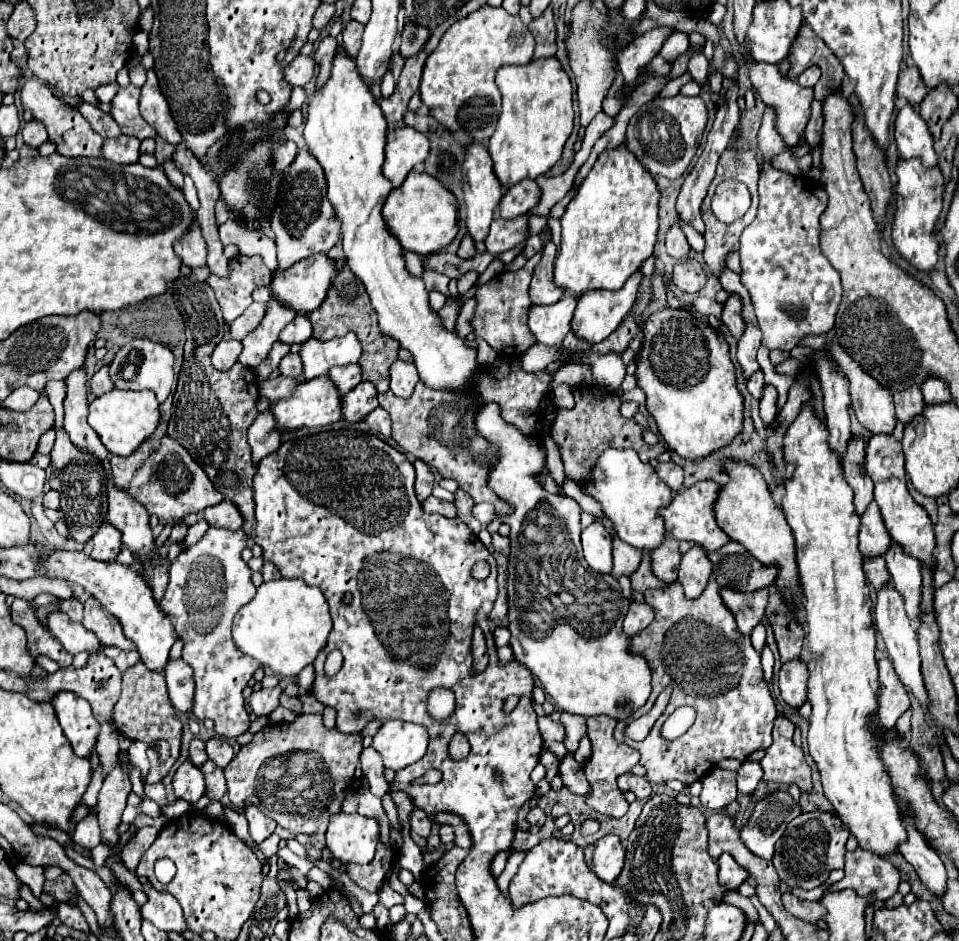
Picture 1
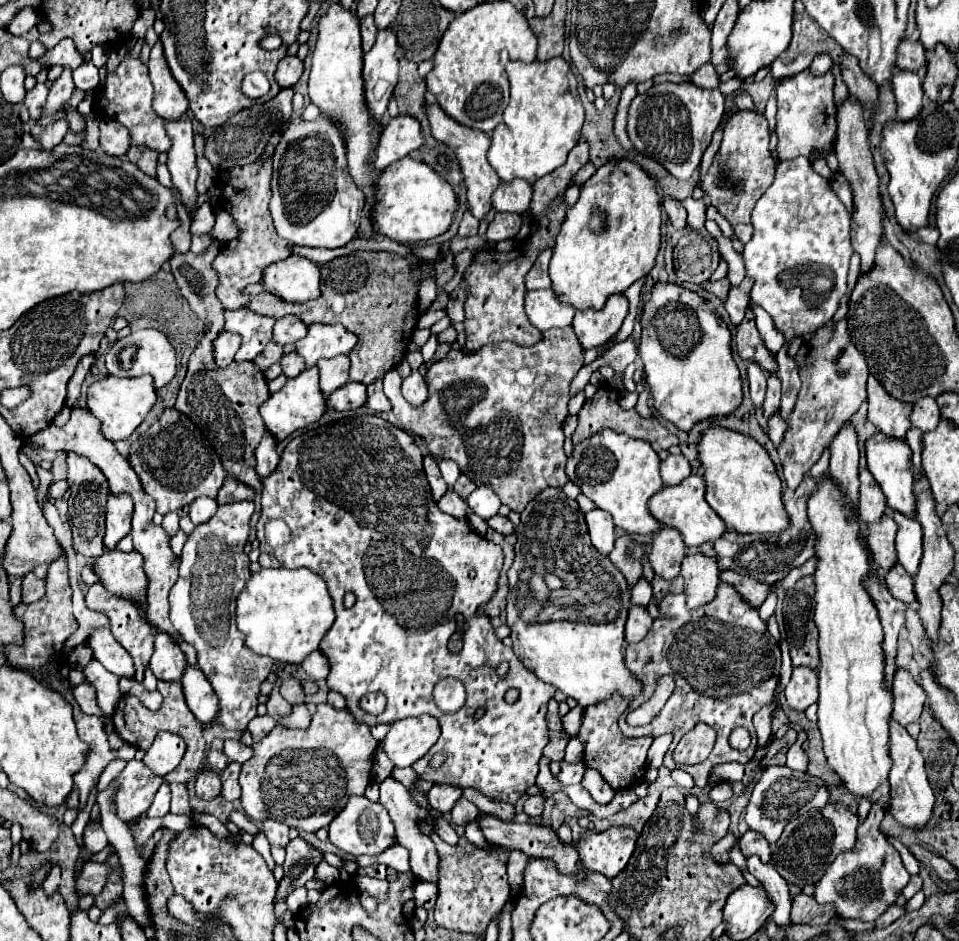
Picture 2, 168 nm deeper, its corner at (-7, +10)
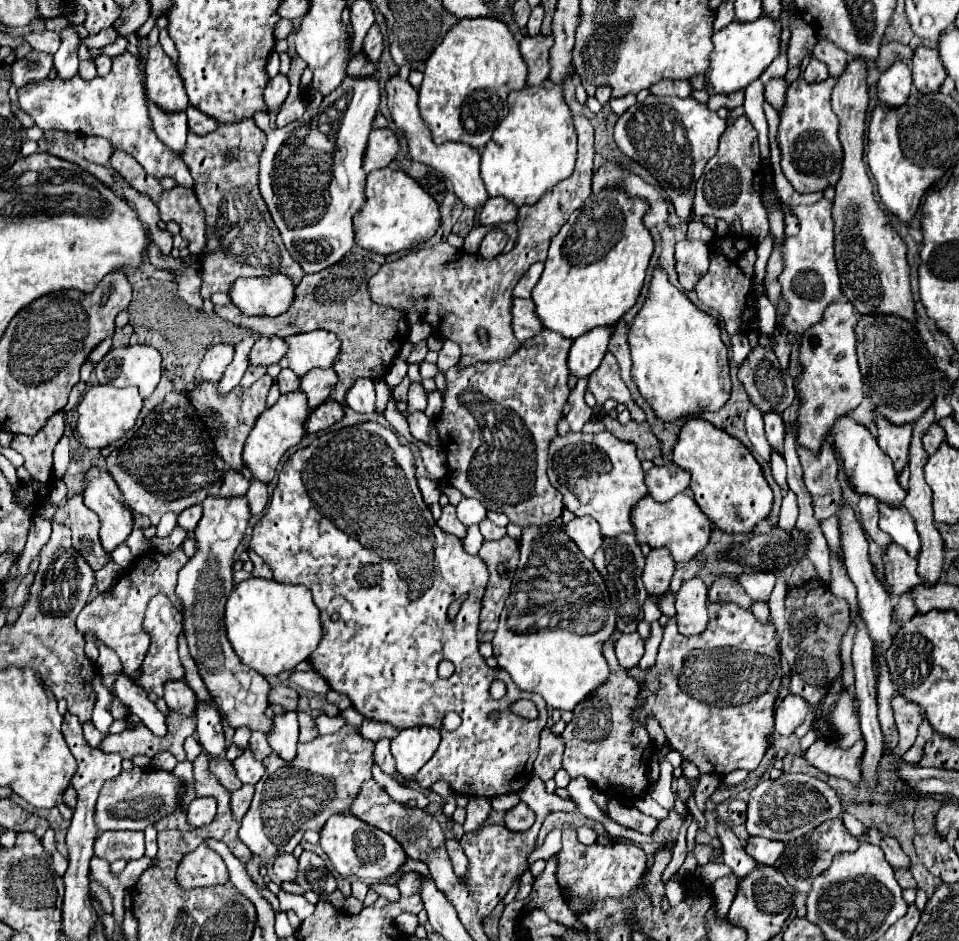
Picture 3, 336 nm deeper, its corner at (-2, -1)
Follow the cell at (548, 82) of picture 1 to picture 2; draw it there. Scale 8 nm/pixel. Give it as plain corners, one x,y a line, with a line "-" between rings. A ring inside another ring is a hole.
501,57
501,61
511,83
511,101
503,113
503,125
498,125
491,134
487,159
501,181
521,177
535,183
539,177
561,167
567,153
579,141
583,105
577,93
577,79
563,57
533,63
511,61
509,57

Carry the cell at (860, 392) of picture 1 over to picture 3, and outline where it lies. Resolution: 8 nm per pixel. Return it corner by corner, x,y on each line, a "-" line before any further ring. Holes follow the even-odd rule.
876,414
876,426
878,426
878,444
880,444
880,448
892,458
896,474
902,474
902,470
908,462
912,424
892,426
892,424
888,424
888,420
882,420
882,416

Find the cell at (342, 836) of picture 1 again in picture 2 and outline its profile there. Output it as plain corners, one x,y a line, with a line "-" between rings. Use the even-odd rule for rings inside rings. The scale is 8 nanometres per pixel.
349,797
345,809
329,825
329,841
349,855
379,855
395,837
395,827
381,803
373,803
367,797

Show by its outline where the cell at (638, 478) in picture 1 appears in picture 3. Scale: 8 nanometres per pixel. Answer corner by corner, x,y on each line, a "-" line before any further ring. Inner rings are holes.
570,430
566,436
556,436
548,450
548,480
564,496
564,508
582,516
564,524
564,528
586,558
592,558
602,546
602,534
616,538
622,532
632,532
630,510
648,494
636,446
618,440
612,432
582,434

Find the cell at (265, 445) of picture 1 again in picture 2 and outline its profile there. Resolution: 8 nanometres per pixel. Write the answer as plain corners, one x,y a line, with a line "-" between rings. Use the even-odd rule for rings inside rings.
265,431
259,447
255,449
255,457
257,457
257,467
255,469
257,469
259,477
269,475
277,467
277,463
279,463
277,445
279,445
279,441
273,437
273,433

